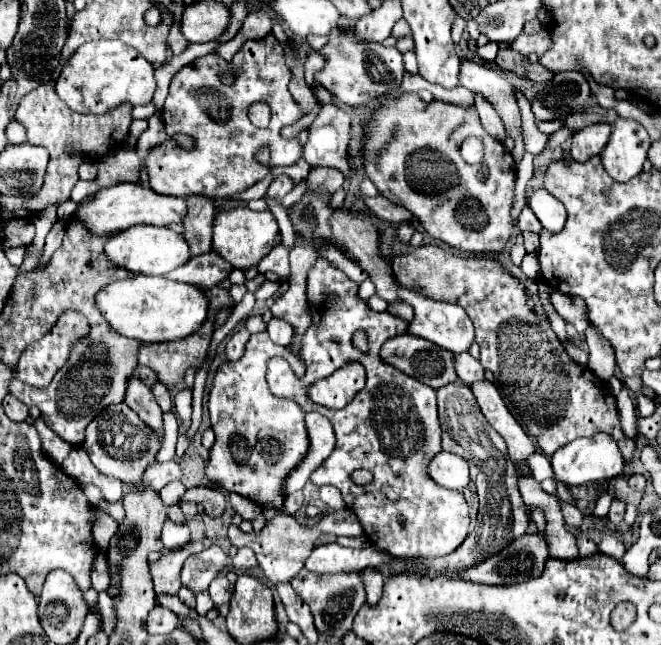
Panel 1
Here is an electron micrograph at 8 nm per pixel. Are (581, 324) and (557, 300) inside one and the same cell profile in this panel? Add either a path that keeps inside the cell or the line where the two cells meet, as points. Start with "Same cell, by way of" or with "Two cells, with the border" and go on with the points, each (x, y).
Same cell, by way of (570, 313)

